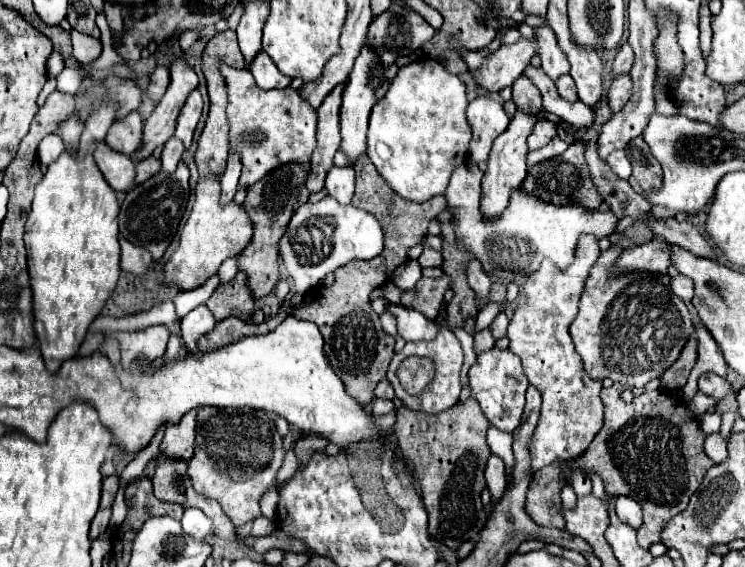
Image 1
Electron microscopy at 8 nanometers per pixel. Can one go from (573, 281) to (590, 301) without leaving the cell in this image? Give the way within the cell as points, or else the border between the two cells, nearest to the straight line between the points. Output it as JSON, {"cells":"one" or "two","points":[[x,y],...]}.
{"cells":"two","points":[[601,251],[598,260],[590,269],[584,292],[580,297],[576,318],[572,321],[569,328],[570,337],[574,342],[576,351],[580,355]]}

